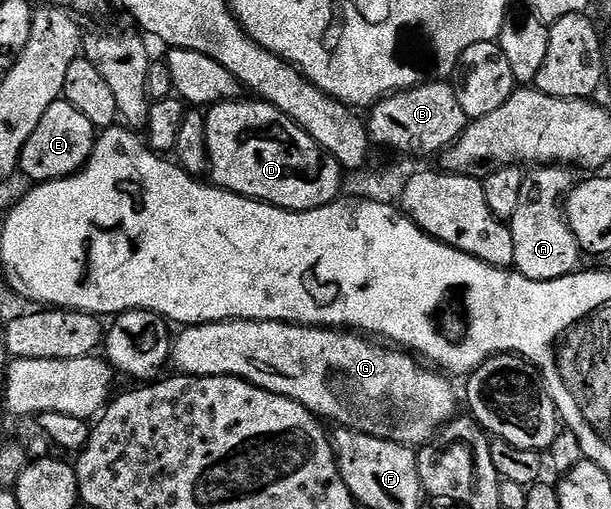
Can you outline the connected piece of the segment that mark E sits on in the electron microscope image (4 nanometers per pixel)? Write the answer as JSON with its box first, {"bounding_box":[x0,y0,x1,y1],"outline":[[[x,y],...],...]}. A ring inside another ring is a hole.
{"bounding_box":[19,100,97,182],"outline":[[[55,100],[50,110],[42,114],[42,122],[38,122],[38,127],[34,129],[34,134],[30,134],[26,146],[22,146],[19,171],[25,172],[32,182],[61,180],[72,176],[92,157],[97,135],[96,127],[81,112],[74,110],[68,100]]]}

